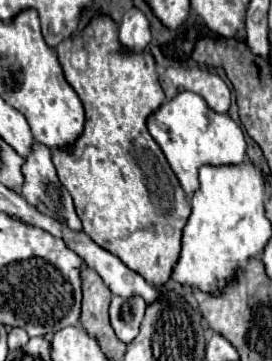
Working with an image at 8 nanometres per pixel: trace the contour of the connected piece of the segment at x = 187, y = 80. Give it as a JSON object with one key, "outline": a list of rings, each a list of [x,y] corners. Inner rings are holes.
{"outline":[[[169,67],[161,77],[159,83],[167,95],[167,101],[173,99],[181,91],[193,91],[207,101],[207,107],[217,113],[227,113],[231,103],[231,93],[225,81],[209,71],[203,69],[175,69]]]}

